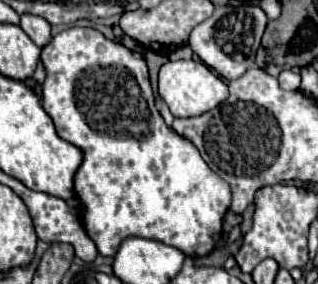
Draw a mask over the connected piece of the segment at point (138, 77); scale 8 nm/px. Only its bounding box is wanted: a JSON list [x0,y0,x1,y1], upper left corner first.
[40,27,230,257]

